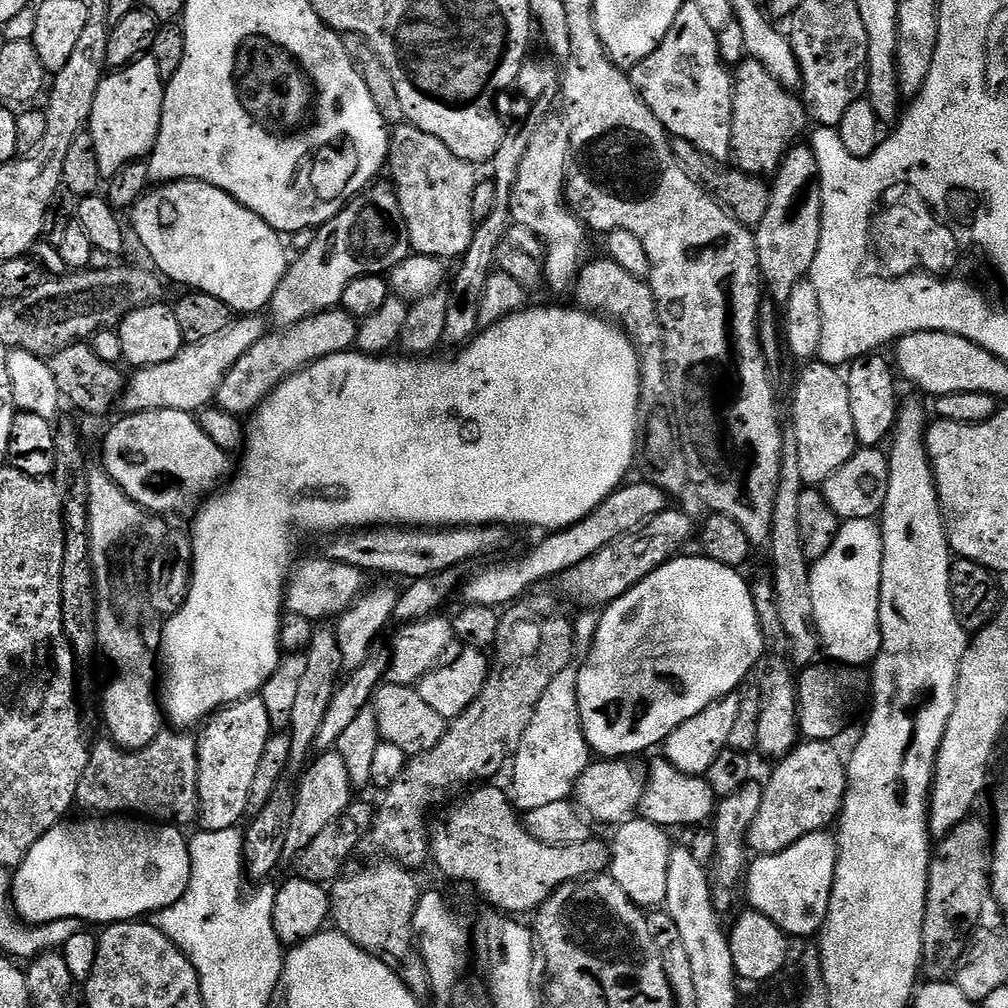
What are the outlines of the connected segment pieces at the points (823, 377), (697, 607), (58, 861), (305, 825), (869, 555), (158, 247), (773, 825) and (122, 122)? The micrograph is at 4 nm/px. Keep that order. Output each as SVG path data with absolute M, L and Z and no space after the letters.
M808 362L803 365L796 389L792 392L792 424L798 446L798 471L805 485L822 486L830 474L844 466L857 452L854 434L854 417L850 415L848 381L839 367L823 362Z
M703 554L696 556L677 555L668 560L660 568L655 568L642 582L638 582L622 598L615 600L601 611L601 624L596 636L587 649L588 661L577 671L577 698L581 714L581 728L591 751L600 758L636 758L639 752L647 748L663 745L664 739L682 722L694 718L694 714L702 714L706 706L718 702L723 696L733 695L739 689L743 680L749 679L750 673L759 665L764 652L764 632L758 614L754 610L754 598L747 579L740 577L741 573L734 568L727 568L718 562L709 560Z
M120 814L107 818L84 819L88 820L76 820L73 824L61 822L54 825L41 840L34 842L34 846L26 854L26 858L19 868L15 869L12 877L12 907L17 917L25 924L37 926L36 924L52 924L55 920L85 920L88 923L85 925L88 926L96 926L92 924L107 926L109 924L125 923L126 918L129 921L136 922L141 918L148 918L157 912L161 912L163 908L174 906L174 902L178 902L178 898L182 898L182 894L186 894L186 886L190 886L189 837L187 835L183 836L180 833L183 831L179 827L159 822L145 822L140 818L125 818Z
M335 750L319 753L315 758L316 761L313 759L303 769L304 777L301 778L300 785L295 785L294 788L294 814L290 814L284 847L284 855L288 858L299 856L302 850L306 850L306 846L310 846L310 842L314 842L314 838L318 838L318 834L327 830L330 822L345 815L349 811L348 803L354 795L349 775L346 774L346 764Z
M858 518L843 521L834 538L834 546L811 565L810 598L814 598L816 629L820 631L823 651L840 664L864 664L875 661L880 653L880 583L884 539L875 519Z
M201 180L161 183L145 192L132 205L130 215L132 228L136 231L145 254L156 263L155 271L161 277L169 276L174 283L185 284L185 289L210 294L221 302L226 302L226 306L230 306L233 313L263 313L274 298L278 284L288 272L290 255L288 256L285 237L258 214L243 208L233 196Z
M823 740L800 742L777 763L780 765L773 770L772 777L764 784L762 806L758 806L758 814L748 831L746 844L756 856L778 854L794 846L794 842L806 838L806 834L823 832L837 823L840 808L844 805L844 791L848 788L848 769L845 757L840 757L832 747L831 743Z
M150 54L128 64L125 68L109 71L94 94L94 106L86 125L92 136L101 177L118 174L127 164L152 155L162 126L162 106L166 82L158 74L158 62Z

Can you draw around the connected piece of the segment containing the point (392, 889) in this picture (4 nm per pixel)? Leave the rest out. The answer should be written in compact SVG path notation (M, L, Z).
M387 858L377 859L377 864L368 864L357 872L341 875L330 888L330 920L335 931L341 932L354 946L358 946L366 954L378 958L397 978L412 991L417 998L424 998L432 992L432 984L428 981L424 960L420 957L417 945L414 943L412 919L422 895L422 888L416 885L411 871L401 864Z

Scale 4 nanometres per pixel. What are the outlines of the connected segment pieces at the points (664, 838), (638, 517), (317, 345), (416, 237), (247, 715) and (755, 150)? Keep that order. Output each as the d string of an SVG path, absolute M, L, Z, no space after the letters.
M629 818L615 829L616 837L610 840L610 875L622 890L626 890L626 898L633 900L638 907L645 910L656 910L666 898L667 871L670 870L670 854L674 847L668 841L669 833L659 828L654 822L646 822L639 818Z
M647 482L632 483L625 483L609 494L596 509L586 514L586 518L574 522L568 528L549 531L545 535L548 537L541 544L534 545L525 556L520 556L509 564L496 564L493 568L478 573L468 585L463 585L465 601L469 605L480 605L495 610L507 606L532 590L527 588L532 588L551 576L552 579L559 578L566 570L578 566L578 562L586 562L586 558L598 554L598 550L614 542L619 536L630 534L635 528L662 514L669 507L669 497L662 490L658 490L658 486Z
M342 307L326 309L324 312L315 313L313 316L302 318L301 321L294 322L288 328L276 328L275 330L265 331L262 338L258 338L258 342L254 342L254 346L250 346L250 350L246 350L246 354L242 354L242 358L238 358L238 362L234 362L234 366L226 374L226 378L222 378L222 386L218 386L218 394L215 403L222 410L226 410L231 416L247 417L260 407L260 403L277 388L287 376L292 376L296 372L301 372L307 364L312 364L316 360L326 358L330 354L338 354L356 348L356 335L360 325L355 316L346 311Z
M410 123L397 124L391 129L388 138L387 171L392 171L391 187L394 189L402 218L408 231L411 251L417 256L437 256L445 262L455 261L463 256L472 242L474 221L471 216L471 198L478 181L477 169L462 158L458 158L434 134L426 134L426 130L418 130L418 126Z
M257 694L226 704L207 717L200 730L196 740L199 827L206 832L236 828L239 820L245 819L250 785L254 774L258 774L258 761L273 731L270 716L266 714L266 702Z
M745 58L735 65L732 86L732 154L730 157L731 163L736 163L733 164L735 171L744 172L747 176L771 177L780 168L785 154L803 137L800 135L803 134L804 127L806 127L806 132L809 124L803 99L795 91L783 88L778 78L774 78L774 74L770 74L770 70L762 66L762 62Z

